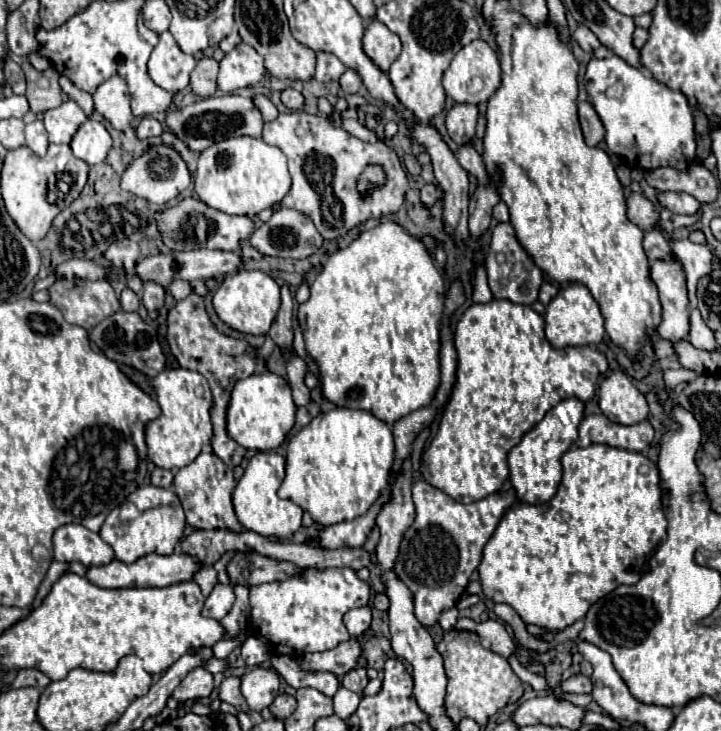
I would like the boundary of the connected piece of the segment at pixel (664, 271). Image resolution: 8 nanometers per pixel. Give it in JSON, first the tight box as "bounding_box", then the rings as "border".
{"bounding_box":[651,258,689,342],"border":[[[677,258],[673,262],[655,260],[651,264],[651,280],[657,284],[663,308],[657,334],[671,342],[685,340],[689,334],[689,304],[681,262]]]}

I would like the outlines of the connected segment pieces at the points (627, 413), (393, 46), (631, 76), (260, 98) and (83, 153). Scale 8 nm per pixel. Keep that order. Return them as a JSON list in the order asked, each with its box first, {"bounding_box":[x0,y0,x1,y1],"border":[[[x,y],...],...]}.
[{"bounding_box":[599,370,649,426],"border":[[[615,370],[601,380],[599,408],[611,422],[617,422],[623,426],[639,424],[647,420],[647,414],[649,414],[645,396],[621,370]]]},{"bounding_box":[363,20,401,72],"border":[[[373,20],[367,28],[365,28],[365,36],[363,36],[363,50],[365,54],[373,60],[373,64],[387,72],[389,66],[397,60],[397,56],[401,54],[401,40],[397,34],[393,34],[385,24],[381,24],[379,20]]]},{"bounding_box":[585,56,695,172],"border":[[[619,56],[603,60],[593,58],[587,64],[585,88],[589,102],[607,130],[605,142],[613,154],[637,164],[645,172],[663,166],[687,168],[695,158],[693,112],[685,94],[669,90],[665,84],[633,68]]]},{"bounding_box":[253,94,279,122],"border":[[[265,94],[253,96],[253,104],[255,104],[255,108],[261,112],[263,122],[273,122],[273,120],[277,118],[277,114],[279,114],[277,108],[275,108],[275,104],[271,102],[271,98],[265,96]]]},{"bounding_box":[71,118,113,166],"border":[[[89,118],[73,136],[71,150],[77,158],[81,158],[89,166],[93,166],[107,158],[111,144],[113,144],[113,140],[111,140],[111,134],[107,132],[105,124],[95,118]]]}]

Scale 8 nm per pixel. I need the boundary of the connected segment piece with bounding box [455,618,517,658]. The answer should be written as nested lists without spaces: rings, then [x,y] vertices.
[[[459,618],[457,630],[471,630],[471,632],[477,632],[479,638],[481,638],[481,644],[505,658],[509,658],[517,646],[513,642],[513,638],[507,634],[507,630],[503,628],[501,622],[497,620],[487,620],[485,624],[483,622],[473,622],[469,618]]]

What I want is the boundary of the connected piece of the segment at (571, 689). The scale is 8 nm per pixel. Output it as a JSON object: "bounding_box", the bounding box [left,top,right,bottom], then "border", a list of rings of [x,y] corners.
{"bounding_box":[561,672,593,694],"border":[[[581,672],[561,684],[561,692],[567,692],[567,694],[591,694],[591,690],[593,690],[591,678]]]}

